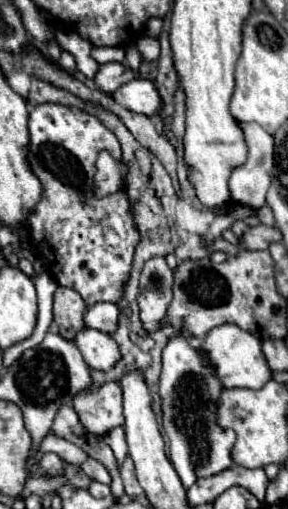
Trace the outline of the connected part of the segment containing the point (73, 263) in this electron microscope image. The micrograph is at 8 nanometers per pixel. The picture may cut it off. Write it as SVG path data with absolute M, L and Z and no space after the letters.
M42 103L38 107L30 107L30 121L28 121L28 133L30 133L30 145L28 145L28 163L38 181L42 183L42 199L28 215L28 223L32 229L32 241L36 245L36 251L42 255L42 261L46 269L52 273L52 277L74 291L80 293L80 297L88 303L118 303L124 295L124 283L128 281L130 267L132 267L132 255L138 245L138 231L132 225L132 211L130 203L124 191L116 195L108 195L104 199L98 199L94 195L94 161L96 155L106 149L116 159L120 159L120 143L116 135L94 115L76 109L66 107L60 103Z

